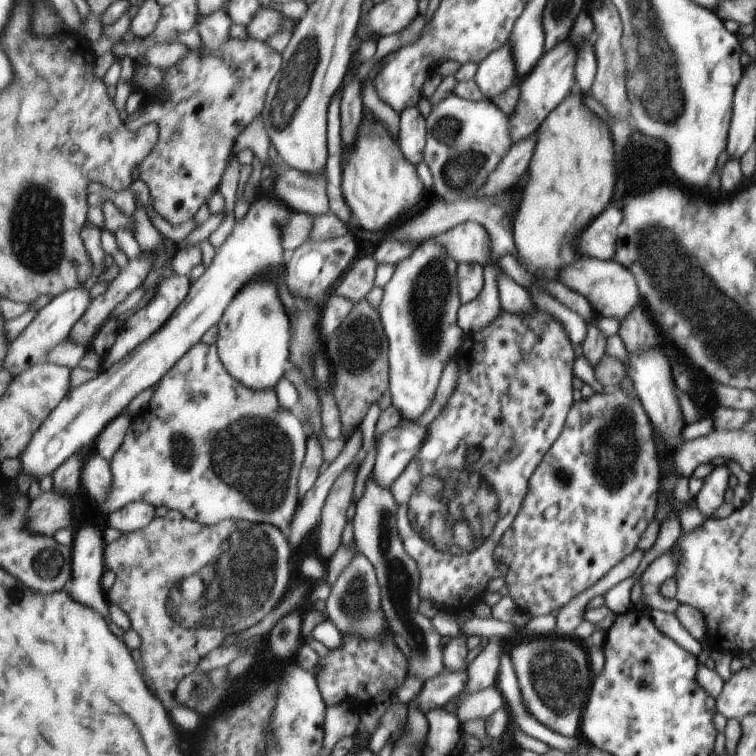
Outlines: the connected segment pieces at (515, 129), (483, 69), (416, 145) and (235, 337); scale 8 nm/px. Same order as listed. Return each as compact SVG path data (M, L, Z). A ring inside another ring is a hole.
M569 39L557 44L552 50L544 55L544 58L537 64L537 67L518 86L518 102L513 114L509 115L510 137L513 143L529 137L537 128L542 125L547 117L562 101L567 94L574 92L575 68L578 48Z
M506 43L501 49L490 53L484 61L478 63L472 80L484 99L493 99L516 84L515 78L510 49Z
M417 108L406 109L399 115L399 131L396 142L401 155L409 163L417 165L423 161L422 152L426 138L426 123Z
M261 280L241 292L219 322L218 354L228 374L249 391L273 391L290 369L289 324L271 280Z

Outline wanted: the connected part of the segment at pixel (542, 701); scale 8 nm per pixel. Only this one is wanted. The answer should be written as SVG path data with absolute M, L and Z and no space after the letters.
M553 633L543 637L524 638L524 641L511 648L509 659L515 671L517 685L524 707L529 714L567 738L579 737L581 710L589 692L589 668L585 652L575 644L577 640L561 640Z

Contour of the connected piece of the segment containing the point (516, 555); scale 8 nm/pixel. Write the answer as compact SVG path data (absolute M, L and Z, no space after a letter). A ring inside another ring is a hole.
M620 387L605 389L601 393L594 393L587 400L573 402L573 410L569 410L569 426L565 426L565 434L553 442L553 450L545 454L545 462L537 466L537 474L533 474L533 482L529 482L529 494L525 494L525 506L521 506L521 518L517 514L517 522L513 522L513 530L505 534L505 542L497 546L497 563L508 567L508 574L505 575L505 585L509 596L516 607L516 610L523 610L532 617L546 615L550 611L558 610L576 598L579 594L589 590L596 585L601 578L605 578L629 552L635 552L635 546L641 538L641 532L647 528L649 522L654 520L656 511L656 500L658 498L657 478L657 450L653 444L653 432L649 418L645 416L641 404L637 398L633 398L627 391Z

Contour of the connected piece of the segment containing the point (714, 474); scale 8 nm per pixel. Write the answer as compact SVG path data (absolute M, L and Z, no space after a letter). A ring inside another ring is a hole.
M721 461L714 462L711 473L702 480L703 485L699 493L693 498L696 510L708 519L713 512L724 502L725 490L730 487L730 473Z

